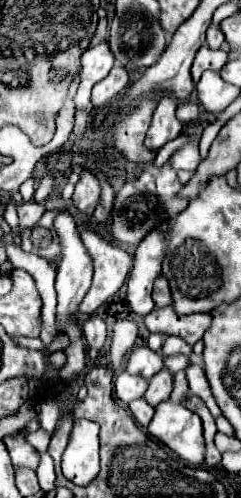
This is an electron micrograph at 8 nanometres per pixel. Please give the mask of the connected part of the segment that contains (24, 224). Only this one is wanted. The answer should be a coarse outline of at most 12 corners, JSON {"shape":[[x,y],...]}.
{"shape":[[36,203],[16,205],[20,223],[18,233],[32,229],[44,215],[44,205]]}

